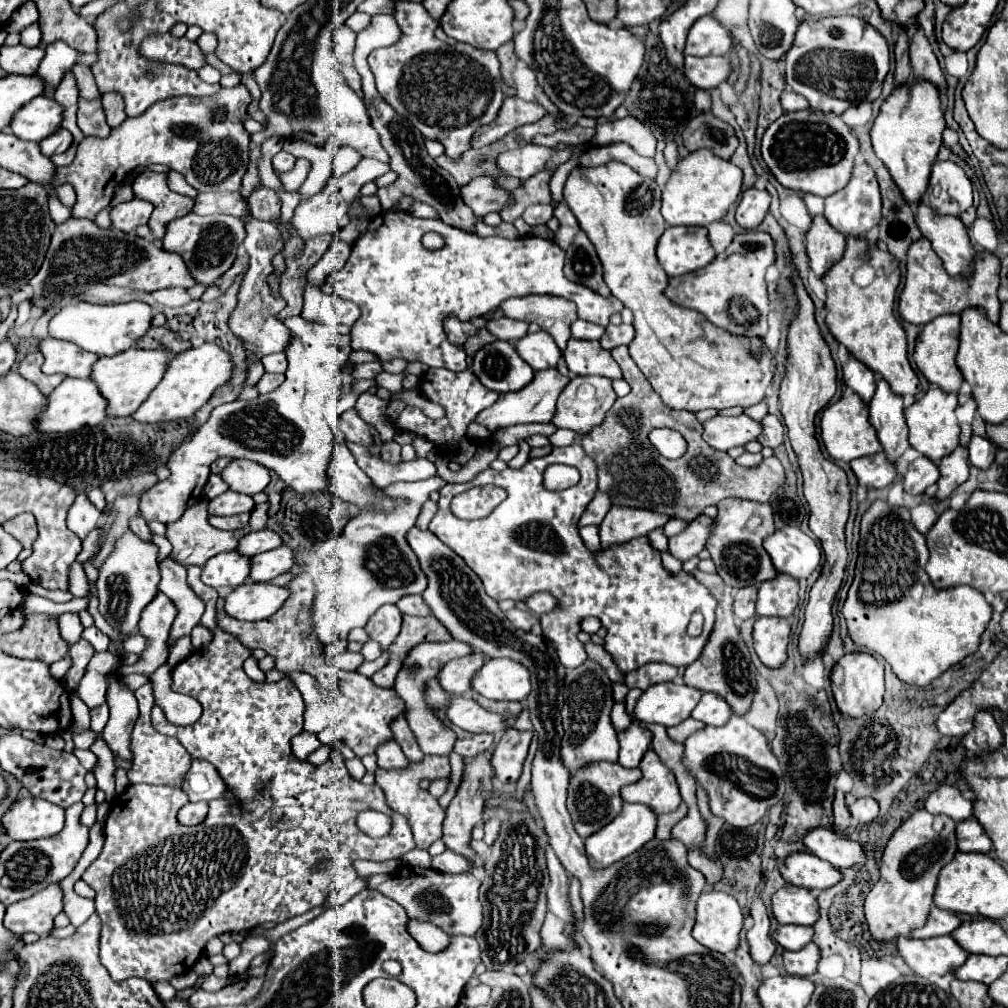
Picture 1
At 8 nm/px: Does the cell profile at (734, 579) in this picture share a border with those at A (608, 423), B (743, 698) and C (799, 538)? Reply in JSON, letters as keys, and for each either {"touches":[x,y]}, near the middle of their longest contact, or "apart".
{"A":{"touches":[741,498]},"B":{"touches":[724,581]},"C":{"touches":[768,553]}}

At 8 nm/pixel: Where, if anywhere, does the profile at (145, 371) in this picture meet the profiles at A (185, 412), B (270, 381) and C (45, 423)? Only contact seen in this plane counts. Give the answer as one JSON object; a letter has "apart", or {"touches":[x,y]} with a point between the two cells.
{"A":{"touches":[153,388]},"B":"apart","C":{"touches":[100,394]}}

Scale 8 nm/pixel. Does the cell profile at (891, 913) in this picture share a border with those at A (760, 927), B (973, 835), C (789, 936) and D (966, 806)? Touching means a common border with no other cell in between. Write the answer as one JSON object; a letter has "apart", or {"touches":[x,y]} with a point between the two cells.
{"A":"apart","B":{"touches":[956,837]},"C":"apart","D":{"touches":[938,813]}}

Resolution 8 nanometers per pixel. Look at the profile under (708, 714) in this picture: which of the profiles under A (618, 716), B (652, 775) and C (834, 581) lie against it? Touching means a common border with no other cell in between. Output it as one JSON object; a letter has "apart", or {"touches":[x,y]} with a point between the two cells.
{"A":"apart","B":"apart","C":"apart"}

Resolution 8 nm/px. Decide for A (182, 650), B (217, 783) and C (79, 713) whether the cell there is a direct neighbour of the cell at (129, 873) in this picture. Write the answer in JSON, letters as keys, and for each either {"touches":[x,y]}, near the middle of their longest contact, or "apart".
{"A":{"touches":[183,660]},"B":{"touches":[215,767]},"C":"apart"}

